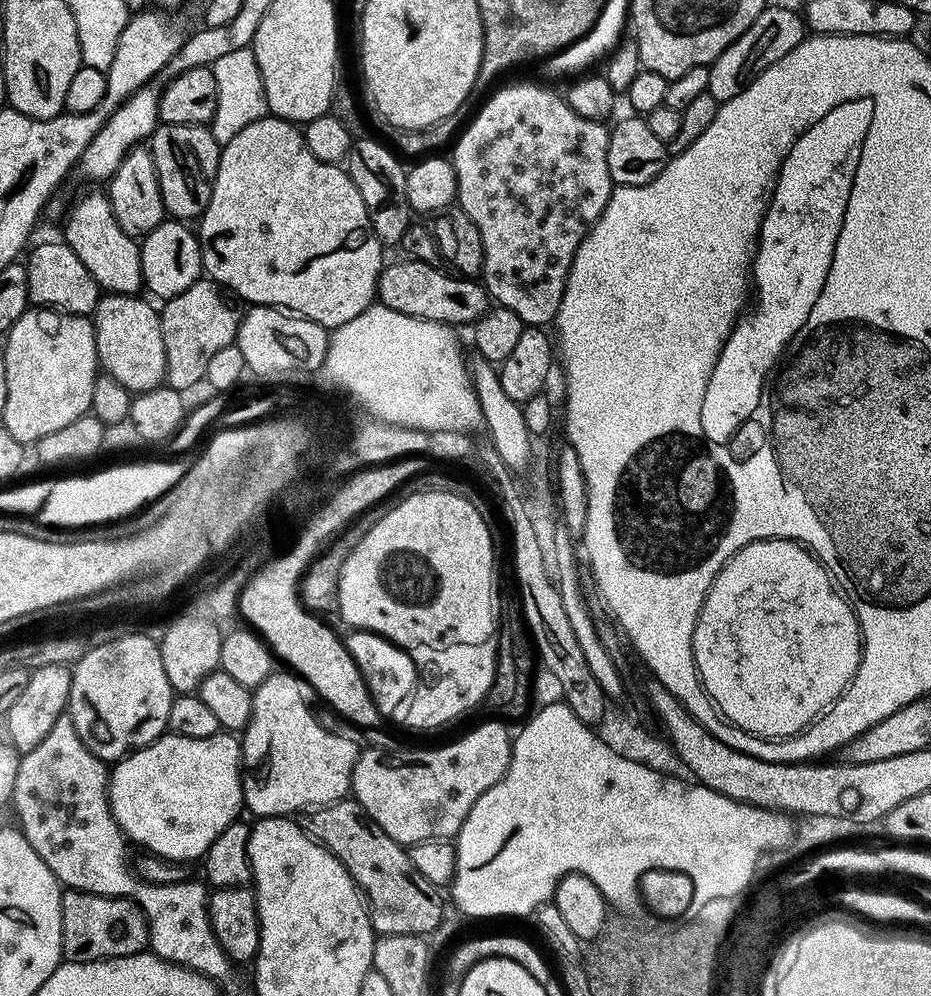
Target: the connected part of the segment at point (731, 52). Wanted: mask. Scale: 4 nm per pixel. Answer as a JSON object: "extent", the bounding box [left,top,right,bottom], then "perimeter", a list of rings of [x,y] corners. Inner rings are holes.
{"extent":[707,6,806,102],"perimeter":[[[765,6],[762,14],[750,22],[750,26],[709,67],[709,84],[707,92],[716,100],[723,102],[734,98],[762,70],[774,66],[778,58],[786,58],[794,46],[806,39],[806,21],[799,11],[792,8],[772,8]]]}

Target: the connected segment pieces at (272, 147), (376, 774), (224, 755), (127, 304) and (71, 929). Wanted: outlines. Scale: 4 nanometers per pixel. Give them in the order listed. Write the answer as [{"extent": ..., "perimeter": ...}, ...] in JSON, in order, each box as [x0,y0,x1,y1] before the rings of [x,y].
[{"extent":[198,114,386,330],"perimeter":[[[271,114],[264,115],[258,121],[250,122],[244,129],[234,134],[234,138],[230,138],[228,144],[221,147],[218,170],[216,177],[212,180],[210,202],[206,206],[204,215],[198,221],[198,237],[203,271],[229,293],[249,300],[247,303],[252,306],[278,308],[305,316],[307,320],[318,322],[329,330],[342,327],[346,322],[350,322],[350,318],[356,318],[367,308],[373,307],[377,299],[376,283],[386,263],[385,249],[374,234],[370,226],[370,218],[366,214],[366,202],[362,202],[362,194],[358,194],[358,186],[354,186],[347,171],[340,164],[327,164],[314,158],[314,154],[310,154],[306,146],[303,131],[293,121],[281,120],[279,116]]]},{"extent":[350,720,512,846],"perimeter":[[[488,720],[470,729],[461,740],[444,744],[441,748],[416,748],[413,752],[404,748],[397,756],[391,756],[380,748],[365,747],[356,759],[350,792],[374,823],[382,826],[382,830],[386,830],[386,834],[400,844],[411,846],[426,838],[452,838],[460,831],[474,802],[478,802],[478,798],[482,798],[490,786],[504,777],[512,757],[512,742],[510,732],[508,736],[507,730],[498,721]]]},{"extent":[108,730,244,862],"perimeter":[[[221,730],[213,734],[210,738],[182,738],[165,734],[159,736],[154,742],[150,742],[144,748],[138,748],[128,753],[123,760],[115,761],[111,765],[110,775],[108,777],[108,805],[112,811],[112,817],[115,818],[118,826],[128,837],[133,845],[138,845],[141,849],[147,850],[164,860],[175,862],[196,862],[208,855],[210,847],[222,833],[227,830],[231,824],[237,823],[239,812],[244,808],[244,781],[242,779],[242,744],[235,735]]]},{"extent":[94,294,166,394],"perimeter":[[[115,294],[101,295],[100,301],[96,304],[94,313],[94,327],[96,330],[96,358],[99,367],[103,369],[107,375],[112,376],[118,382],[122,382],[122,386],[126,386],[129,392],[139,394],[141,392],[149,392],[155,388],[161,387],[165,383],[166,377],[164,371],[166,370],[166,346],[162,342],[162,322],[160,321],[160,312],[157,309],[152,309],[146,301],[143,300],[143,295],[133,294],[131,296],[118,296]]]},{"extent":[60,890,148,964],"perimeter":[[[68,890],[61,895],[60,905],[62,906],[62,950],[63,959],[70,964],[89,964],[95,960],[113,960],[119,956],[133,956],[148,948],[148,919],[144,917],[144,911],[134,903],[133,900],[127,900],[124,896],[103,896],[102,894],[90,894],[89,892],[77,892]]]}]

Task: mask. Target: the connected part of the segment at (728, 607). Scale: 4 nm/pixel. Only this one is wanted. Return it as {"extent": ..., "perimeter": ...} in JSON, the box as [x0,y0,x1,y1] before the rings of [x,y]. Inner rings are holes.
{"extent":[692,540,862,738],"perimeter":[[[755,540],[752,544],[742,546],[724,563],[722,570],[718,570],[718,574],[702,602],[702,610],[698,614],[698,622],[694,626],[692,649],[696,659],[696,669],[704,684],[704,689],[708,691],[708,697],[715,702],[721,716],[728,723],[755,736],[787,738],[804,731],[821,712],[826,711],[848,689],[848,683],[854,678],[860,665],[862,637],[860,623],[856,620],[856,611],[838,591],[827,568],[804,545],[797,544],[795,540]]]}

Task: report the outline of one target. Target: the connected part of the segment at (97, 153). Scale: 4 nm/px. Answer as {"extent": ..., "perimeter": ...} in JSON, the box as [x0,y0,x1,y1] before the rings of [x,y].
{"extent":[78,82,161,182],"perimeter":[[[149,82],[136,91],[132,96],[126,97],[118,107],[108,114],[107,120],[94,134],[94,138],[84,153],[80,155],[78,170],[88,180],[101,180],[107,182],[112,179],[126,158],[126,154],[132,148],[143,145],[151,137],[157,123],[160,120],[160,93],[161,85]]]}

